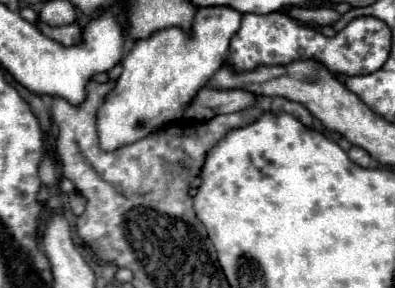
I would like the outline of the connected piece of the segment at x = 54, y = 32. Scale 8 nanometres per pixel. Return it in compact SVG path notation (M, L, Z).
M38 22L38 28L42 34L46 34L48 38L56 40L62 46L76 46L82 42L82 28L78 24L68 24L68 26L46 26L42 22Z

